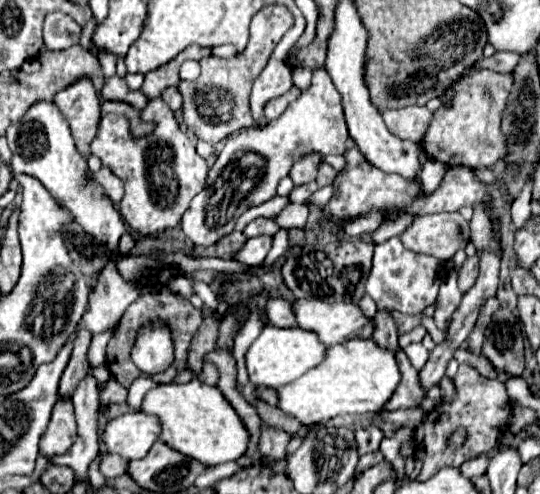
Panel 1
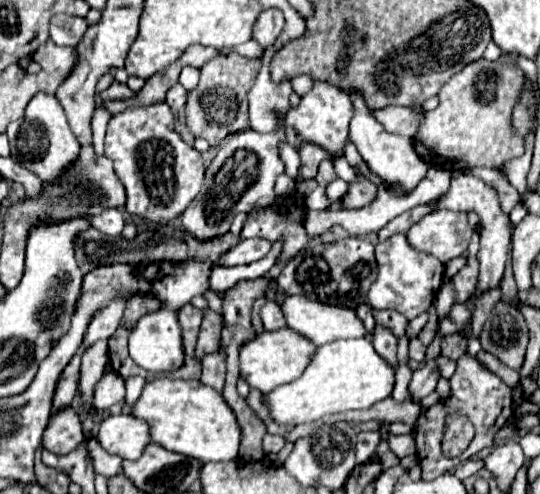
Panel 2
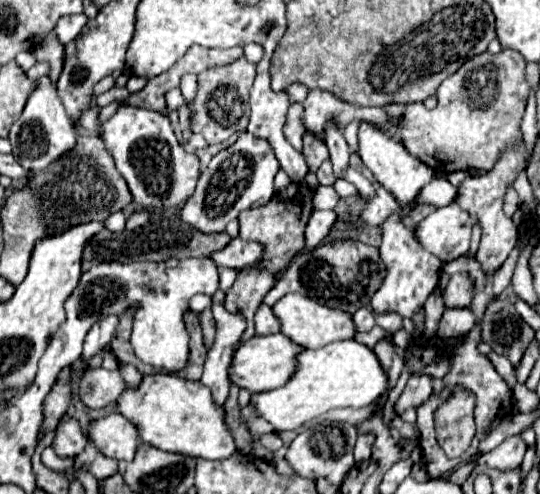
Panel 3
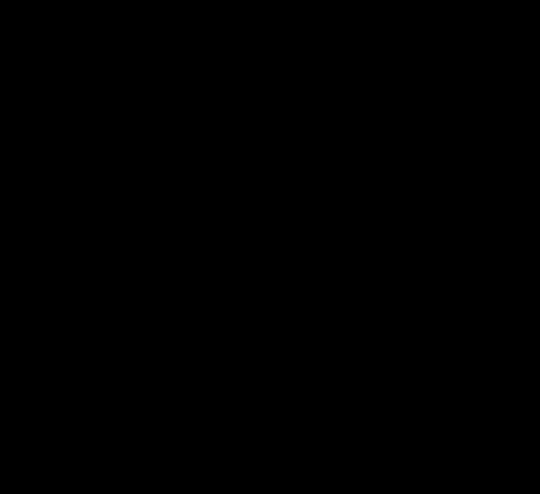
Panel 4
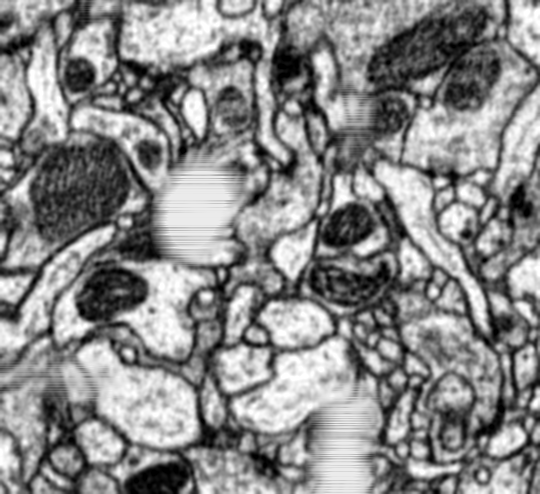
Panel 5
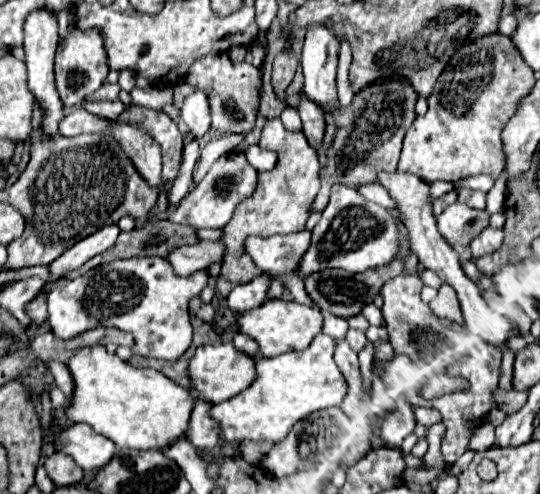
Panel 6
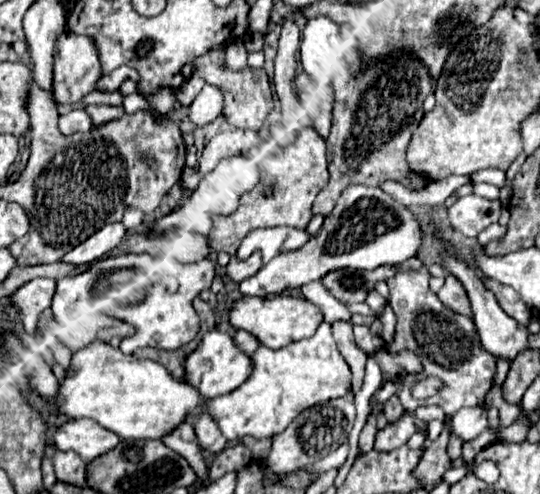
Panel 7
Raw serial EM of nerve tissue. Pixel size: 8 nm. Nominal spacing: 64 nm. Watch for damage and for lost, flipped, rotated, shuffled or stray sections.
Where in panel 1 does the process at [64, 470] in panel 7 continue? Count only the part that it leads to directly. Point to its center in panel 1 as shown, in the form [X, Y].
[57, 440]

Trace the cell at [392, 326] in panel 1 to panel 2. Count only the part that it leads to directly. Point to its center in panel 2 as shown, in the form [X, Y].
[384, 340]

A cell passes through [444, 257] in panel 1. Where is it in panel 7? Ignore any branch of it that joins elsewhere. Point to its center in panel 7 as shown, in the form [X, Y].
[471, 214]

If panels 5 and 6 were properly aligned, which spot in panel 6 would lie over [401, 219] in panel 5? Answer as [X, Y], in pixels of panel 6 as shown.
[397, 223]

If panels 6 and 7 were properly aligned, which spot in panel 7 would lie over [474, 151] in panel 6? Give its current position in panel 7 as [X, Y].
[482, 143]

